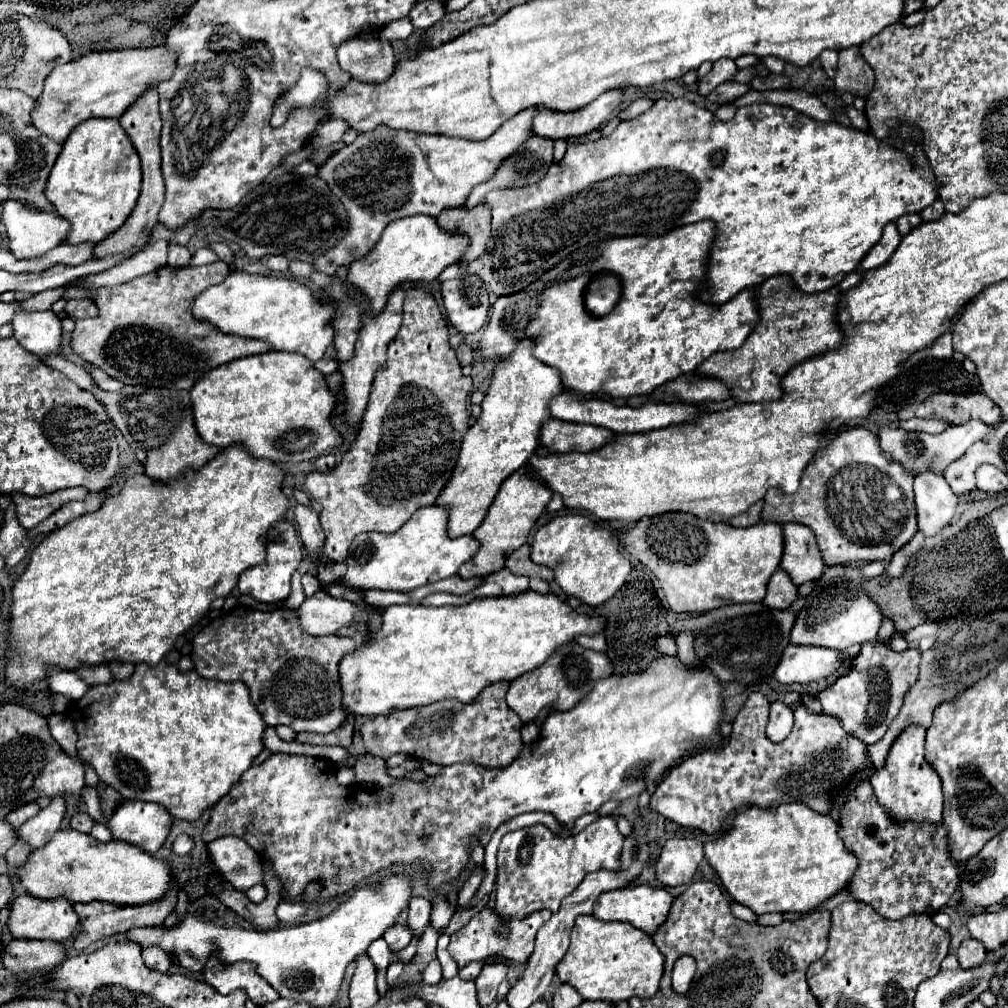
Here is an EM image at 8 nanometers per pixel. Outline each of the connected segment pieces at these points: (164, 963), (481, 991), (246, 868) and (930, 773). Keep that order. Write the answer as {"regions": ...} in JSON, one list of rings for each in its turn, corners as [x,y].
{"regions":[[[[149,947],[143,951],[143,961],[149,969],[155,969],[159,973],[167,973],[171,967],[169,957],[159,949],[159,947]]],[[[489,961],[489,963],[485,963],[481,975],[475,979],[475,983],[477,983],[477,997],[479,997],[481,1007],[487,1007],[489,1003],[495,1001],[497,987],[507,977],[507,971],[509,971],[509,967],[503,961]]],[[[219,837],[217,841],[207,843],[207,851],[211,853],[211,859],[215,859],[221,877],[231,881],[237,889],[247,891],[253,885],[263,885],[261,857],[257,857],[241,837]]],[[[921,725],[905,727],[893,741],[885,757],[885,767],[875,769],[875,773],[871,775],[871,785],[879,803],[887,807],[891,815],[901,823],[907,819],[915,823],[921,823],[921,821],[941,823],[941,811],[943,811],[941,781],[935,769],[925,761],[923,745],[925,745],[925,727]]]]}

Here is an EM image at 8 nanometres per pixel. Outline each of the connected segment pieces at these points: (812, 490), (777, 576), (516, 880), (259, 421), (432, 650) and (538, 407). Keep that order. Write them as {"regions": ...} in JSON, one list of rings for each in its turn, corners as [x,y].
{"regions":[[[[853,427],[847,431],[829,437],[829,441],[819,449],[815,459],[807,465],[801,485],[793,495],[779,493],[769,489],[765,495],[765,505],[761,511],[763,521],[773,521],[779,525],[785,523],[803,523],[813,529],[817,545],[827,565],[849,565],[855,561],[885,561],[889,563],[893,553],[899,551],[905,543],[917,533],[915,503],[913,503],[913,477],[907,469],[895,463],[879,445],[877,435],[865,427]]],[[[777,569],[769,581],[767,597],[763,599],[765,605],[771,609],[789,609],[789,605],[797,599],[797,585],[787,577],[783,569]]],[[[599,817],[581,833],[561,839],[545,825],[523,827],[503,837],[497,853],[497,895],[495,911],[503,919],[521,919],[529,913],[551,909],[557,913],[561,901],[571,895],[587,873],[607,869],[619,871],[623,835],[613,817]]],[[[265,351],[229,361],[193,385],[191,403],[201,439],[219,449],[239,443],[251,457],[275,463],[301,463],[323,455],[341,443],[329,417],[335,397],[307,357],[299,353]]],[[[527,591],[527,593],[521,593],[519,597],[489,597],[489,599],[473,599],[465,605],[445,605],[445,607],[425,607],[425,605],[389,605],[385,607],[385,613],[383,613],[383,623],[379,627],[379,631],[371,633],[369,641],[367,643],[361,643],[355,651],[349,651],[341,657],[341,663],[339,663],[339,681],[341,681],[341,691],[343,691],[343,705],[345,705],[345,711],[347,713],[353,713],[353,715],[385,715],[389,711],[397,711],[397,709],[411,709],[411,707],[421,707],[421,705],[431,705],[435,701],[443,701],[443,699],[449,699],[449,697],[457,697],[459,701],[473,701],[481,689],[487,687],[487,683],[497,683],[497,681],[513,681],[517,677],[521,677],[523,673],[529,673],[533,671],[535,667],[543,665],[551,653],[567,643],[567,641],[573,641],[577,635],[595,635],[599,631],[605,629],[605,619],[599,619],[599,617],[585,617],[585,615],[577,615],[565,601],[561,601],[557,595],[553,593],[547,593],[547,595],[541,595],[541,593],[535,593],[535,591]]],[[[523,339],[493,373],[493,381],[481,403],[481,417],[465,433],[457,465],[437,497],[435,505],[447,509],[447,535],[451,539],[471,535],[487,515],[501,483],[521,469],[539,447],[539,427],[551,417],[549,401],[563,391],[559,371],[533,357],[533,341]]]]}

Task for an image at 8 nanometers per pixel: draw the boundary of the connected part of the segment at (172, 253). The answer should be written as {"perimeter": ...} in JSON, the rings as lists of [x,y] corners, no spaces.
{"perimeter":[[[169,243],[167,264],[172,267],[185,267],[191,261],[191,253],[185,246],[177,245],[177,243]]]}

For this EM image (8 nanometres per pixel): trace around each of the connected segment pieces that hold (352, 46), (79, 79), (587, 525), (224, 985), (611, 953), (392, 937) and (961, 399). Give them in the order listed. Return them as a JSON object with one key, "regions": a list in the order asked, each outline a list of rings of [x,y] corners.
{"regions":[[[[351,37],[337,49],[341,69],[359,81],[385,81],[395,69],[395,55],[387,39]]],[[[157,45],[149,49],[121,49],[121,51],[91,51],[75,61],[59,65],[45,79],[45,87],[33,109],[33,123],[39,131],[55,141],[65,137],[83,121],[93,117],[119,119],[127,107],[135,103],[149,87],[173,75],[177,65],[177,51]]],[[[561,515],[541,527],[531,545],[531,559],[533,563],[551,567],[563,593],[587,605],[601,605],[611,599],[631,573],[631,563],[621,555],[615,533],[595,525],[583,515]]],[[[213,957],[203,971],[203,977],[219,993],[227,995],[227,993],[233,993],[235,989],[241,989],[245,991],[245,995],[249,995],[249,999],[255,1005],[261,1005],[261,1007],[265,1003],[279,999],[279,993],[265,979],[261,979],[253,969],[253,965],[249,963],[233,963],[225,967]]],[[[581,915],[575,919],[575,925],[571,929],[571,945],[565,957],[557,963],[555,967],[557,977],[563,983],[569,983],[571,987],[581,993],[583,999],[587,1001],[609,1001],[609,1003],[619,1003],[623,999],[631,997],[653,997],[659,989],[659,981],[663,975],[663,955],[659,949],[653,945],[651,935],[645,935],[645,931],[635,929],[629,923],[603,923],[595,919],[593,915]]],[[[393,925],[393,927],[389,927],[389,929],[385,931],[385,935],[383,935],[383,939],[389,943],[391,951],[401,951],[401,949],[405,949],[405,947],[409,945],[411,937],[413,937],[413,933],[411,933],[407,927],[403,927],[403,925]]],[[[935,393],[923,403],[907,405],[899,411],[899,419],[943,419],[951,425],[961,425],[963,421],[979,419],[985,425],[997,425],[1001,421],[1001,409],[985,397],[983,393],[971,395],[951,395],[951,393]]]]}

